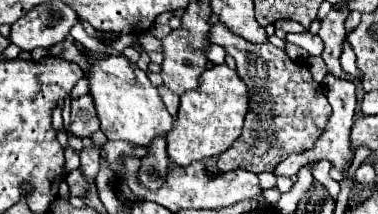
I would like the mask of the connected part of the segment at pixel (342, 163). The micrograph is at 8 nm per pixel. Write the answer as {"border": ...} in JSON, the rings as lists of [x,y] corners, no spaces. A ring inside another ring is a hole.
{"border":[[[326,74],[324,80],[324,92],[326,92],[326,98],[332,106],[332,116],[326,124],[326,130],[322,132],[322,136],[318,138],[318,144],[306,152],[306,154],[294,154],[290,158],[286,158],[284,162],[280,162],[274,170],[276,176],[294,176],[306,162],[320,162],[320,160],[328,160],[332,162],[332,166],[336,170],[340,170],[344,174],[344,178],[348,176],[348,170],[352,166],[352,160],[354,160],[354,152],[352,152],[352,140],[350,140],[350,130],[352,130],[352,124],[354,124],[354,108],[356,108],[356,86],[354,82],[350,80],[342,80],[342,78],[334,78],[332,74]]]}

